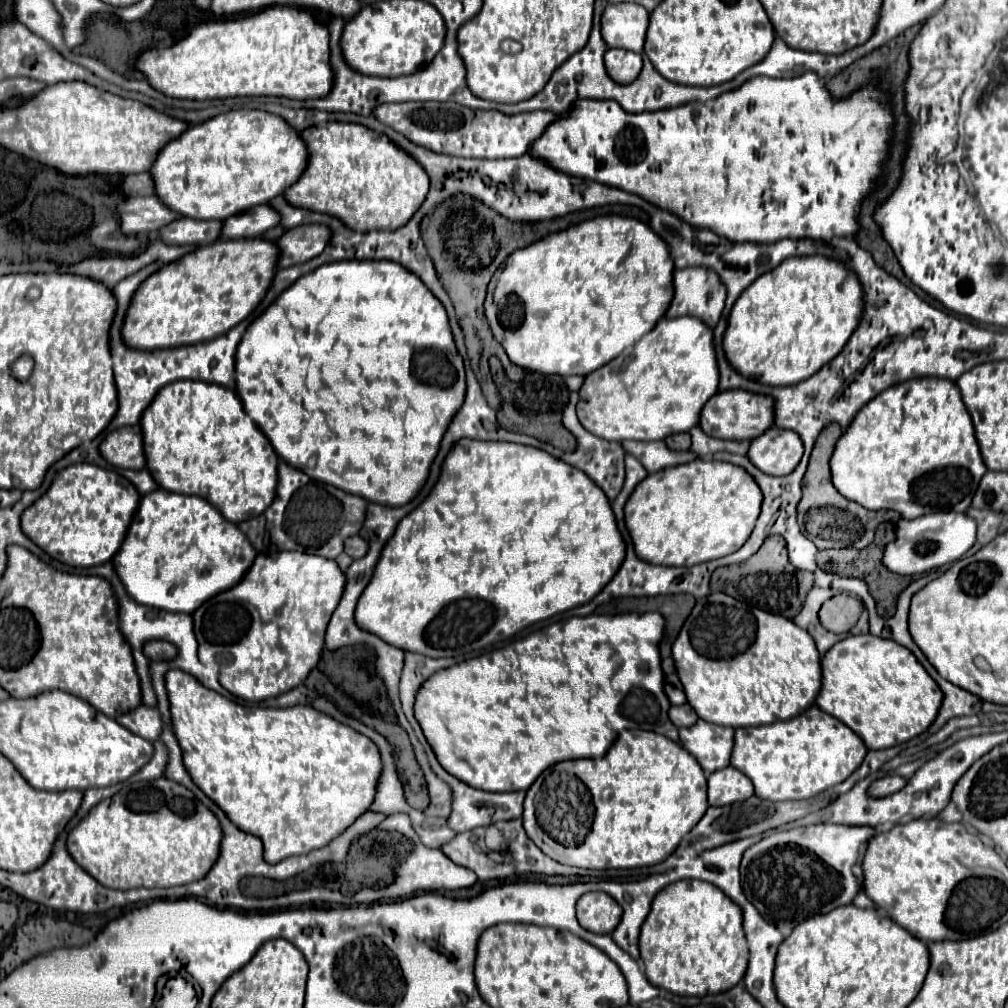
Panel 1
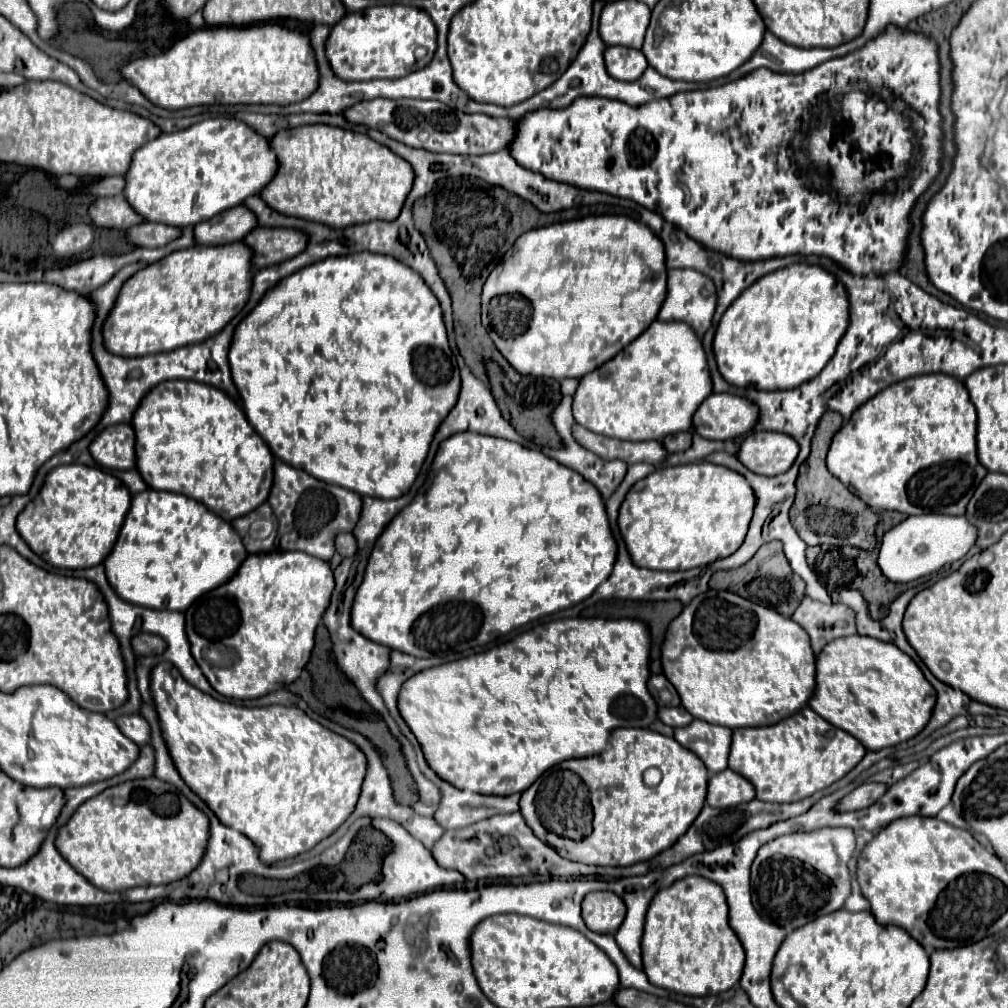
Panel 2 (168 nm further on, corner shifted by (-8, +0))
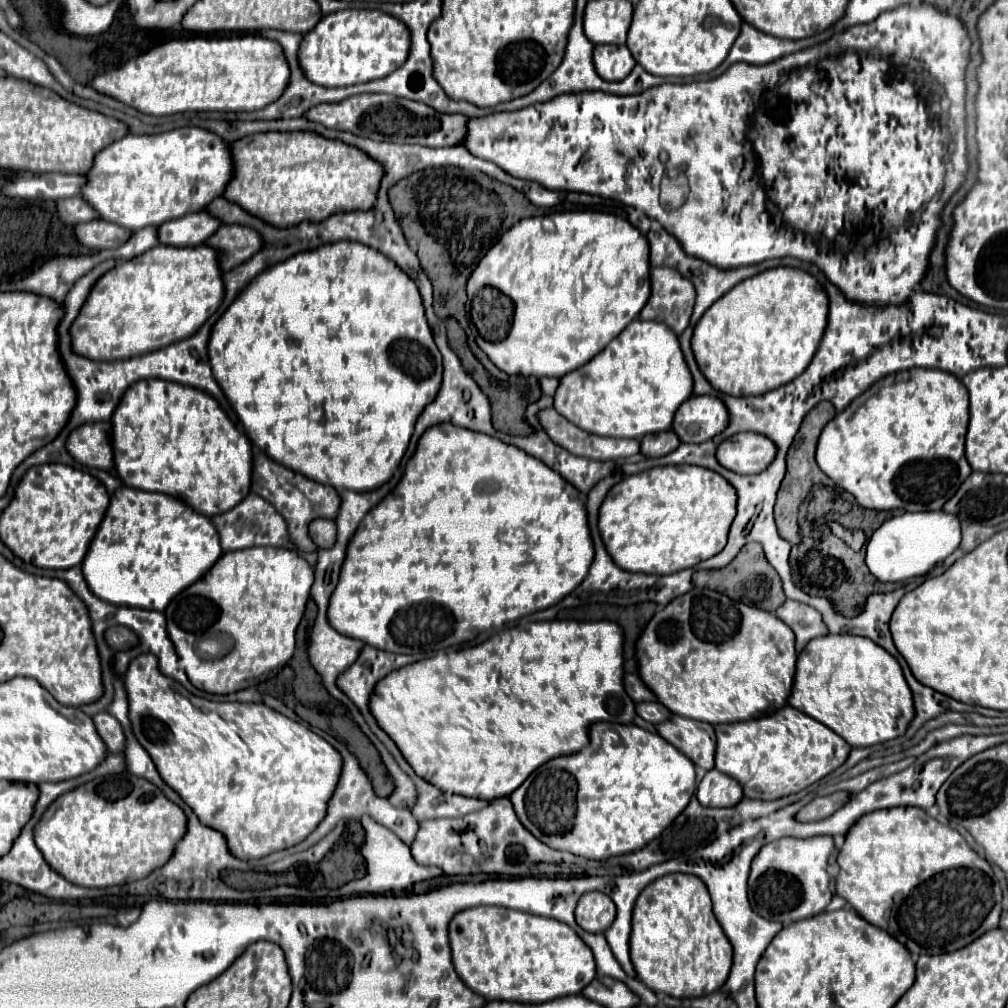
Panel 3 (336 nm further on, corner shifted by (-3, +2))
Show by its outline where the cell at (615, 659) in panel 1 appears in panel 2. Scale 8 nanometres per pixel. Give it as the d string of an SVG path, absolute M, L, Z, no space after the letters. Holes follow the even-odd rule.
M563 618L563 620L539 624L491 650L419 672L417 676L407 680L407 684L403 684L403 692L399 694L399 710L401 710L401 716L405 718L405 722L409 724L409 728L413 730L413 734L417 736L417 740L421 742L429 766L439 776L443 776L443 780L451 780L451 784L455 784L457 788L499 794L499 796L511 794L511 792L525 792L551 766L555 766L563 760L571 760L571 758L587 758L587 756L601 754L607 748L607 740L615 728L627 726L627 722L631 728L649 728L657 720L659 708L647 688L647 680L651 676L649 662L651 662L651 632L645 622L631 620L631 618L621 618L621 620Z

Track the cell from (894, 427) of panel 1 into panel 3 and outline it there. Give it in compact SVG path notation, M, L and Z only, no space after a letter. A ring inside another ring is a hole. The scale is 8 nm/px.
M910 368L910 370L902 370L902 372L894 372L886 378L882 378L878 384L870 386L864 394L860 394L846 410L842 410L840 414L836 414L826 428L822 430L820 438L818 438L818 448L816 448L816 462L820 466L820 470L830 476L834 480L834 484L838 484L840 488L844 488L846 492L850 492L856 502L862 508L874 508L874 510L908 510L908 512L920 512L920 510L940 510L944 506L944 502L948 498L952 498L952 494L958 490L958 486L968 478L968 474L972 472L970 464L964 458L964 436L966 436L966 428L968 428L968 390L966 386L954 378L954 374L944 372L944 370L930 370L930 368Z

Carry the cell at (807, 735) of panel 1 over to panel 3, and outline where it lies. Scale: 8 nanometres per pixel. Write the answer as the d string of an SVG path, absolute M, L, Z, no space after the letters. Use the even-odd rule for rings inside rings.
M792 706L746 722L716 724L714 732L714 768L738 780L746 798L776 800L800 792L842 766L852 750L836 732Z

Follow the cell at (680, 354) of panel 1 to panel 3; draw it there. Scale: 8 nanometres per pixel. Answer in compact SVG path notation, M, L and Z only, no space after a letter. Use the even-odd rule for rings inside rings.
M634 320L590 362L560 378L560 386L554 394L554 408L572 424L590 434L612 438L642 438L650 432L668 430L678 402L688 396L692 396L692 376L684 362L676 334L670 334L662 322Z

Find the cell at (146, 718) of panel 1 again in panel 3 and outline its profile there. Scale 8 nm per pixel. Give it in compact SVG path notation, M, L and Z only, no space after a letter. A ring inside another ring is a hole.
M100 712L92 718L100 738L106 744L108 754L118 754L124 750L124 734L122 734L122 726L118 724L118 720L106 712Z

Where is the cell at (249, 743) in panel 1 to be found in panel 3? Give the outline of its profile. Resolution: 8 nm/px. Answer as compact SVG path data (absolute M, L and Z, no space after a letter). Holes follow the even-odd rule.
M140 654L128 664L128 670L124 674L124 688L128 694L128 718L132 724L132 732L134 732L136 740L140 742L140 746L144 746L148 750L152 762L156 764L160 778L192 808L192 812L198 816L198 820L202 824L218 830L226 838L230 854L234 854L240 860L264 858L276 850L284 850L284 848L290 848L290 846L302 842L318 826L318 822L322 822L322 814L326 814L326 802L330 800L330 794L334 792L334 782L338 782L340 758L338 758L338 752L326 740L322 740L318 734L310 732L306 726L286 718L284 714L280 714L264 704L214 702L214 700L194 696L186 688L178 686L178 682L174 682L172 678L158 674L158 660L154 658L154 654Z

